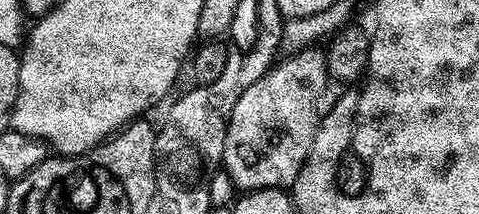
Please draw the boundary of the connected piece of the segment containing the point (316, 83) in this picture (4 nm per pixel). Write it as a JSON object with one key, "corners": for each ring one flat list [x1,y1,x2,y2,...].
{"corners":[[314,47,278,60,239,95,239,103,231,111,223,158,224,172,238,190,285,189,293,185,315,140,317,100,329,80,324,52]]}

